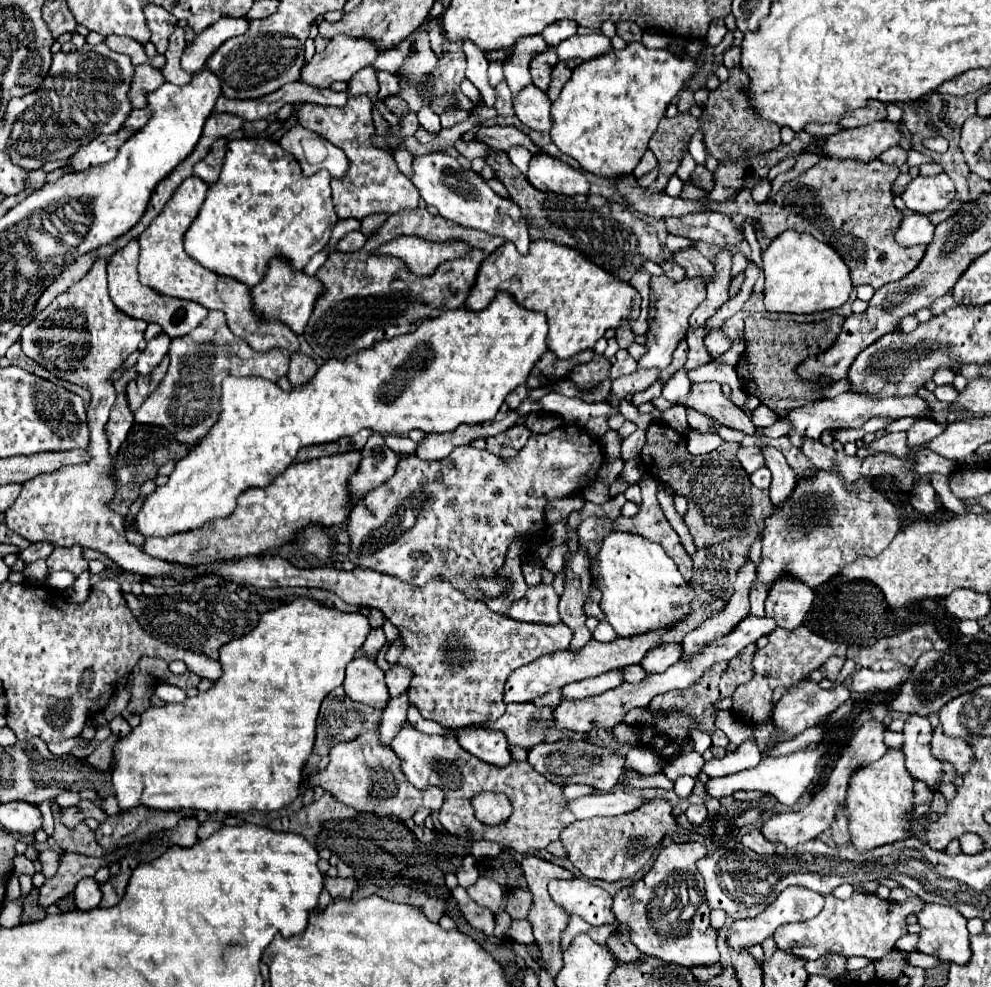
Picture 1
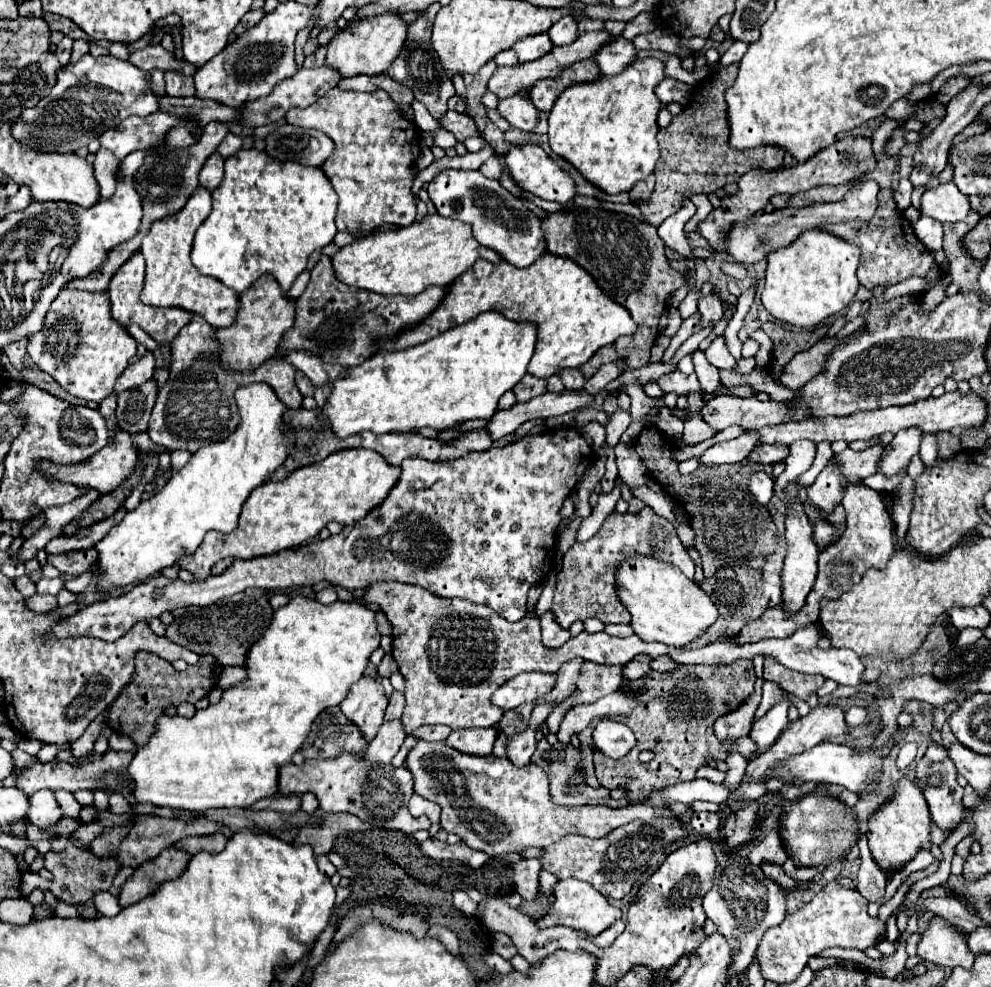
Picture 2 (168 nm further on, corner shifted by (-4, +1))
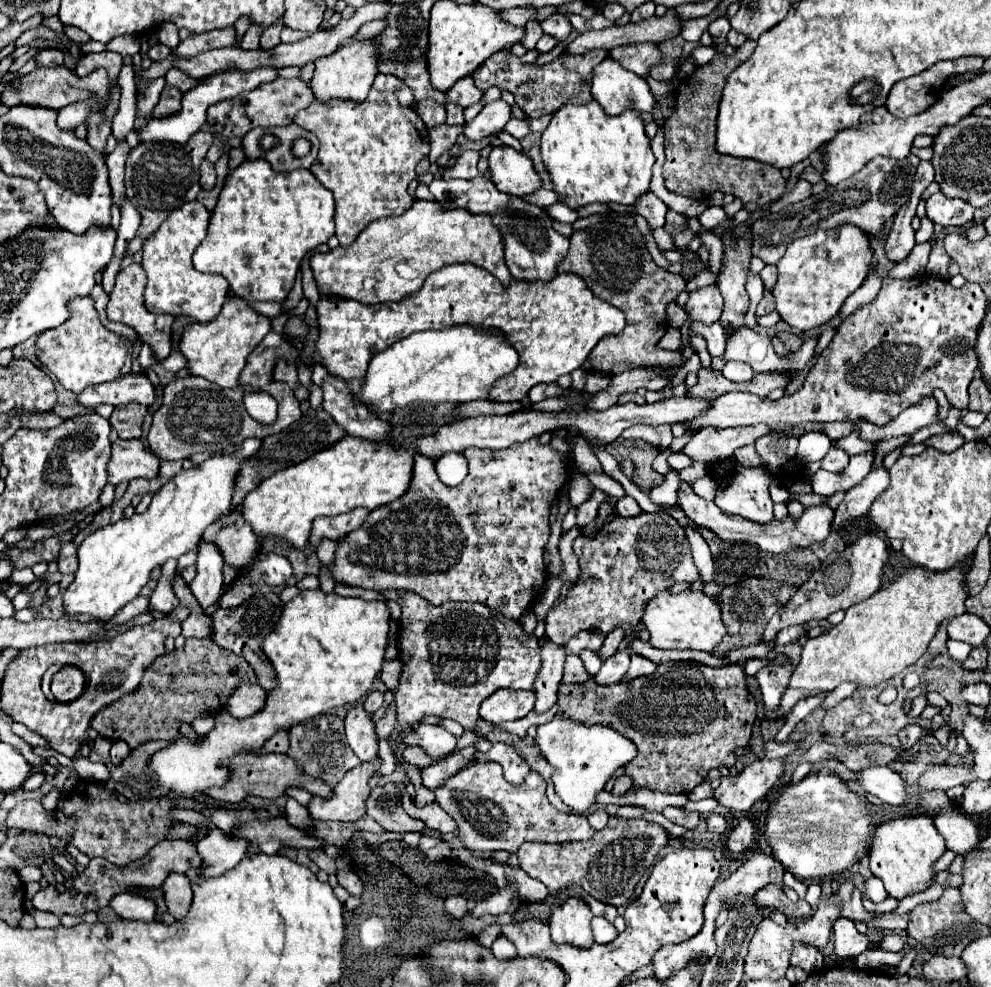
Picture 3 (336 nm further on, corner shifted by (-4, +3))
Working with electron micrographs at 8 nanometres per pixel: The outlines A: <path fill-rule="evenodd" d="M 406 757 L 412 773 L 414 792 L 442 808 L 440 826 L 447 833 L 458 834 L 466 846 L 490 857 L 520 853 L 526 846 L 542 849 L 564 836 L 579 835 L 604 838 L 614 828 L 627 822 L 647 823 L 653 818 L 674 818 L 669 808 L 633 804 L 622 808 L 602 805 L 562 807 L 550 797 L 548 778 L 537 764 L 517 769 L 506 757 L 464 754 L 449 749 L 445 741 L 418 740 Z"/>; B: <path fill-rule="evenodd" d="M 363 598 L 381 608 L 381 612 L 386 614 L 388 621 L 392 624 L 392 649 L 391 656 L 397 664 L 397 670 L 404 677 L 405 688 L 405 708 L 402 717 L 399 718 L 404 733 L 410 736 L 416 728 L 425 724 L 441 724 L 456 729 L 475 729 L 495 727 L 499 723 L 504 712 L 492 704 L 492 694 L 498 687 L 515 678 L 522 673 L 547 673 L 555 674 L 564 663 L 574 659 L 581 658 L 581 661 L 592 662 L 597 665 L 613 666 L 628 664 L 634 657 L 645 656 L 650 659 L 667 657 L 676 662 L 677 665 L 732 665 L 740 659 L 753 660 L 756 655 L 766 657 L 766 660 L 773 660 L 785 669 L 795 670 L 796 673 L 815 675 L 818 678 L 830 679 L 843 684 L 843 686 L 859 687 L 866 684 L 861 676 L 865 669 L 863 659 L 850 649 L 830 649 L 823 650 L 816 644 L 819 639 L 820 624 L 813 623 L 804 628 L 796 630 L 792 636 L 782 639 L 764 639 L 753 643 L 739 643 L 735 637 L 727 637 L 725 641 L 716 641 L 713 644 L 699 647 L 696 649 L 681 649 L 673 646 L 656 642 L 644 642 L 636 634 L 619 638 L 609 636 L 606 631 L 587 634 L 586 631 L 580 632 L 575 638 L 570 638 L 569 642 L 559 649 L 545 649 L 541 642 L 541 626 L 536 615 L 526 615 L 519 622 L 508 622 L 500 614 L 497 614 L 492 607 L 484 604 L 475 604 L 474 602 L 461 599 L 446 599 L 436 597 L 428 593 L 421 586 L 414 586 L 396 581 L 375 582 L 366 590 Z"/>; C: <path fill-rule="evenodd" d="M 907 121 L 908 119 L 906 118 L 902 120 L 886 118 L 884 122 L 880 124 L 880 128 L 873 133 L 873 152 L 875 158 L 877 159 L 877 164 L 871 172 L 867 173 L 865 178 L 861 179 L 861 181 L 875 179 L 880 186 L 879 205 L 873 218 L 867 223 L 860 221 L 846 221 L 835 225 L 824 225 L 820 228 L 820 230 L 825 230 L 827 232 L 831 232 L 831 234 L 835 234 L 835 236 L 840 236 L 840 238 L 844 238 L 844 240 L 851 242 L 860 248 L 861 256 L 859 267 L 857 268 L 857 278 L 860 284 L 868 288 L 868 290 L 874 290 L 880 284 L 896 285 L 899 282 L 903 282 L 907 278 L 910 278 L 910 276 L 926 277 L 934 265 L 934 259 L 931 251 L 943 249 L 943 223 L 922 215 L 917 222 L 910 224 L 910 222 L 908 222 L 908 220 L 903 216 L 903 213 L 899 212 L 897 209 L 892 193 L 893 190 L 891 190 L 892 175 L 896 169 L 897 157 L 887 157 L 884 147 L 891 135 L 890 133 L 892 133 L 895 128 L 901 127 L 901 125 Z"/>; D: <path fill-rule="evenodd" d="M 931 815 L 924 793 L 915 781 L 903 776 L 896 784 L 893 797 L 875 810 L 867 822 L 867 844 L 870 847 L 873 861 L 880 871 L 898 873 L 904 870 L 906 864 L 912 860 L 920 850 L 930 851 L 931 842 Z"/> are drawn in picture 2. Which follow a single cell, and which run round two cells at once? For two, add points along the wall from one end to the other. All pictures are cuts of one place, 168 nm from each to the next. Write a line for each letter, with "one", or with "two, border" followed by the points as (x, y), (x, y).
A: one
B: one
C: two, border (911, 224), (911, 229), (915, 235), (931, 250)
D: one

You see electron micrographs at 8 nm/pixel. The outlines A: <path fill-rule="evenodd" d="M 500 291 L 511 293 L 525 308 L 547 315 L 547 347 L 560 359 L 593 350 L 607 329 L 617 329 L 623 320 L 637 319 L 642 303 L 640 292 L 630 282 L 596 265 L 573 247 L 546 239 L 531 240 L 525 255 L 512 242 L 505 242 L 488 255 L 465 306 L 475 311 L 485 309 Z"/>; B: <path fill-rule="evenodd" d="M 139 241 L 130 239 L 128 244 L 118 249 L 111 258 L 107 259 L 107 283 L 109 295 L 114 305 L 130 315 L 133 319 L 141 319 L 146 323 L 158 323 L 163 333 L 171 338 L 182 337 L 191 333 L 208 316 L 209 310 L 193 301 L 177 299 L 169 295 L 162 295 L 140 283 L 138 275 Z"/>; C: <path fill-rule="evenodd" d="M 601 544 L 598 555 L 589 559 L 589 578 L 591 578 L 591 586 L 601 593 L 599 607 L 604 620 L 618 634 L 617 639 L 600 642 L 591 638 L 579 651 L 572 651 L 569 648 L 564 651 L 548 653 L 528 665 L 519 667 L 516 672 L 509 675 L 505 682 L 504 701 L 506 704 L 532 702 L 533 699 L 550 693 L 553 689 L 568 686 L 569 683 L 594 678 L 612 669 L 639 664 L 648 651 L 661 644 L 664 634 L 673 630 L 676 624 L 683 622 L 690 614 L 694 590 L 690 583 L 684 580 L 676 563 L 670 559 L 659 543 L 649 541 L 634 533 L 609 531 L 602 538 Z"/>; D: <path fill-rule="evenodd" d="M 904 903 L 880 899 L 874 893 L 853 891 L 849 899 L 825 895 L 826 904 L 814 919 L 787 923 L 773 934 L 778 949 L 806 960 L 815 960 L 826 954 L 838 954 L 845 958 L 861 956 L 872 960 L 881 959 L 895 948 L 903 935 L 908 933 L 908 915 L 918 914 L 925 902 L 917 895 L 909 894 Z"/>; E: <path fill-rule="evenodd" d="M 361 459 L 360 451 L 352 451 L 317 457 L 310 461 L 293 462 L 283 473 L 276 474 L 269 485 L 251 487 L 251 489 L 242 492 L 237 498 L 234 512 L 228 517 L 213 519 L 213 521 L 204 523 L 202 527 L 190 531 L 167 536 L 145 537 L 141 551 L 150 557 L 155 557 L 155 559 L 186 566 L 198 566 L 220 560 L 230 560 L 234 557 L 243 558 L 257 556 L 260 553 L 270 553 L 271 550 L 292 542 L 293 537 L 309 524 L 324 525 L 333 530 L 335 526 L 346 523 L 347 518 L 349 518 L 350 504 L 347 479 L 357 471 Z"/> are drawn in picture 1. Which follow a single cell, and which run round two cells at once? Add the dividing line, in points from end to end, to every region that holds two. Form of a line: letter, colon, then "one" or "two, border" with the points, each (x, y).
A: one
B: one
C: two, border (675, 625), (671, 623), (631, 636), (618, 636)
D: one
E: one

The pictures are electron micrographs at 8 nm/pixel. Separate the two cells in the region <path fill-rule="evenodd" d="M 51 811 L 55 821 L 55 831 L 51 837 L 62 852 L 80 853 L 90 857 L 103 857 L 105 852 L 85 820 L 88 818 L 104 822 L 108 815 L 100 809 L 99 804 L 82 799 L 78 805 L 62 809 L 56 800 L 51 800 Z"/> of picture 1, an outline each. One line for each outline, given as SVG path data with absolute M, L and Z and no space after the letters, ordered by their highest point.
M82 799L78 802L78 805L64 809L61 817L66 827L73 828L75 825L84 822L88 818L104 822L108 815L100 809L99 804L88 799Z
M51 800L51 811L55 821L55 831L51 837L62 849L62 852L80 853L90 857L103 857L105 852L95 837L95 831L90 829L86 823L81 822L73 828L68 828L62 821L63 809Z

